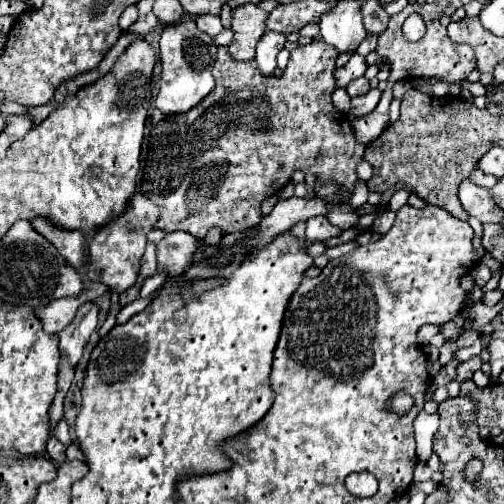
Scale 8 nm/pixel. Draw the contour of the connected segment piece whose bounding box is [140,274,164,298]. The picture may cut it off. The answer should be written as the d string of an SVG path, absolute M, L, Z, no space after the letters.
M158 274L150 276L150 278L144 282L144 286L140 288L140 298L146 298L146 296L150 296L150 294L152 294L152 292L156 292L158 288L162 288L162 284L164 284L162 276L158 276Z

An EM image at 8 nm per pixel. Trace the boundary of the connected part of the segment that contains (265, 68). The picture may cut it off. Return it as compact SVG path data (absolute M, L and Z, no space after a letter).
M268 30L266 36L262 36L262 40L258 42L256 48L256 62L258 62L258 70L264 76L272 76L276 70L276 56L278 52L284 48L286 38L274 30Z

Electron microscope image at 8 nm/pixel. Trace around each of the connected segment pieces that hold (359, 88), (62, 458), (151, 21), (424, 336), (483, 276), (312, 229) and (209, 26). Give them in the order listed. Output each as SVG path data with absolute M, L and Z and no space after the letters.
M360 76L358 80L352 80L352 82L346 86L346 90L348 90L350 96L364 96L364 94L370 90L368 78L366 78L366 76Z
M50 436L48 438L48 444L46 444L46 452L48 452L48 456L54 460L54 462L66 462L66 454L64 454L64 450L66 450L66 446L60 442L60 440L56 440L54 436Z
M150 12L150 14L146 14L146 16L140 16L140 18L130 26L130 32L142 32L142 34L146 34L146 32L152 30L156 24L158 24L158 18L154 16L154 12Z
M424 324L420 330L418 330L418 342L420 344L430 344L430 338L434 334L438 334L442 330L442 326L436 326L436 324Z
M478 264L474 270L472 270L472 278L474 278L474 282L476 282L476 286L484 286L488 280L490 280L490 270L488 270L488 266L484 266L484 264Z
M314 216L306 220L306 240L308 242L318 242L318 240L328 240L334 236L340 236L340 228L334 228L324 216Z
M206 14L206 16L198 16L196 18L196 24L202 32L206 32L208 36L218 36L222 32L222 24L220 24L220 16L212 16L212 14Z

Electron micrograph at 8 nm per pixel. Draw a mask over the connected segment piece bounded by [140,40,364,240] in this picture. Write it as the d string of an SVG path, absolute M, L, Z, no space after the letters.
M314 40L306 46L298 46L296 50L290 52L290 60L288 66L282 74L282 78L274 78L272 82L264 82L264 88L258 90L262 96L252 96L252 82L246 82L246 62L232 62L232 56L228 52L228 46L220 46L218 48L218 64L214 64L214 76L218 76L218 84L214 88L214 92L210 92L210 96L206 96L206 100L202 100L202 104L198 104L198 108L192 108L190 112L184 112L182 116L162 116L162 112L158 112L156 108L152 110L150 122L152 122L152 132L150 132L150 146L148 146L148 156L146 156L146 164L144 164L144 172L142 172L142 184L140 190L150 196L150 200L154 200L160 206L160 220L156 222L156 228L164 230L164 232L188 232L198 240L204 240L210 228L220 228L226 234L242 230L242 228L250 228L256 226L262 218L260 212L260 204L264 198L270 198L274 194L280 194L282 188L292 180L294 172L304 172L304 174L318 174L316 176L316 194L322 200L330 200L330 204L340 204L340 192L354 192L356 182L358 182L358 174L356 174L356 166L364 160L364 144L360 144L354 138L352 132L352 124L346 118L344 112L336 110L336 106L332 104L332 92L336 88L336 76L334 76L334 60L336 60L338 52L334 52L334 48L330 48L328 44L322 44L320 40Z

